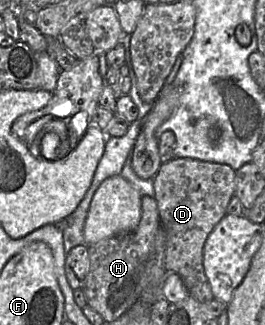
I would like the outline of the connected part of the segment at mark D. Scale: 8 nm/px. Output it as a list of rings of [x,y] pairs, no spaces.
[[[174,158],[161,164],[153,184],[161,226],[167,234],[167,272],[178,274],[189,295],[197,301],[211,302],[215,298],[204,272],[203,250],[209,234],[227,214],[228,203],[235,192],[235,171],[225,164]]]

